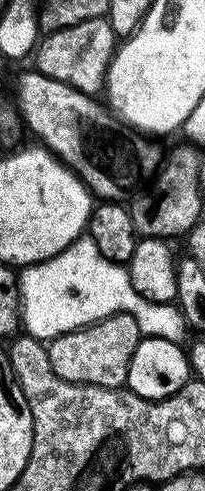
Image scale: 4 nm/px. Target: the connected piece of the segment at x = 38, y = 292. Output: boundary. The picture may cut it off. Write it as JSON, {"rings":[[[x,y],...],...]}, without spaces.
{"rings":[[[84,235],[48,261],[38,261],[36,265],[26,266],[18,274],[19,278],[19,304],[21,306],[21,325],[30,336],[38,341],[50,343],[54,337],[60,337],[74,329],[84,329],[86,325],[92,325],[115,313],[132,313],[139,324],[139,332],[143,337],[160,337],[170,341],[182,342],[183,336],[189,333],[189,326],[183,311],[175,303],[160,303],[150,301],[148,297],[142,297],[135,290],[131,282],[131,276],[120,262],[110,261],[97,251],[97,243],[91,241],[90,236]]]}

